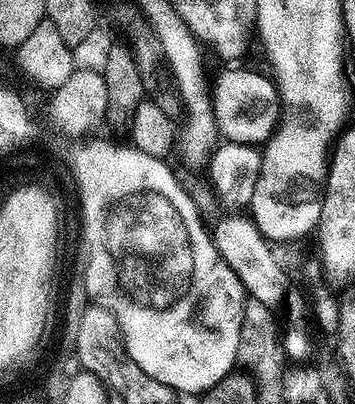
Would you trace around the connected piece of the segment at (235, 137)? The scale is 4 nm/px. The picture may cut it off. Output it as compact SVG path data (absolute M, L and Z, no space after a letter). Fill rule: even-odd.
M225 66L225 69L213 78L211 84L217 132L226 143L257 146L265 143L272 136L273 129L280 119L280 96L276 83L266 73L263 75L255 70L237 67L241 66ZM265 104L269 104L269 120L257 120L257 112L261 112Z

